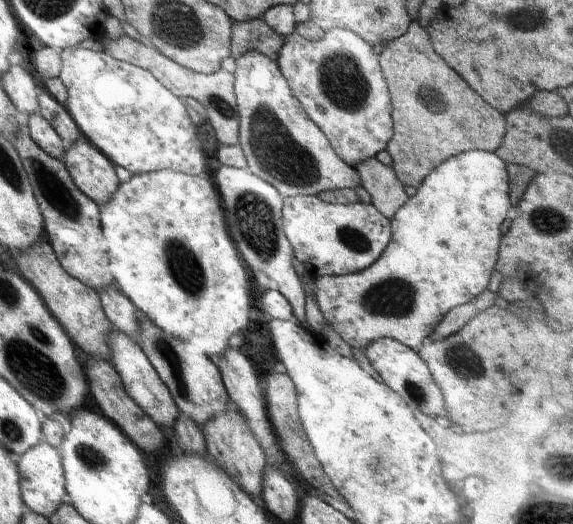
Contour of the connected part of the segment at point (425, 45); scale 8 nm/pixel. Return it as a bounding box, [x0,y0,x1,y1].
[378,20,507,189]

